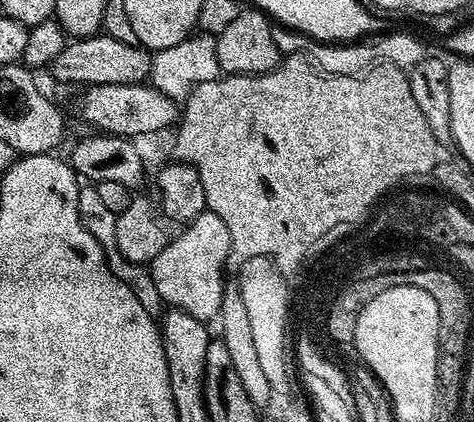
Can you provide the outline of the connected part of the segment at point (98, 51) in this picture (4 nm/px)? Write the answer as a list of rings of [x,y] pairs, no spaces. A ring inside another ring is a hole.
[[[106,34],[81,36],[72,39],[57,54],[57,58],[49,65],[52,72],[63,84],[141,84],[151,76],[152,53],[139,44],[130,45],[119,42]]]

